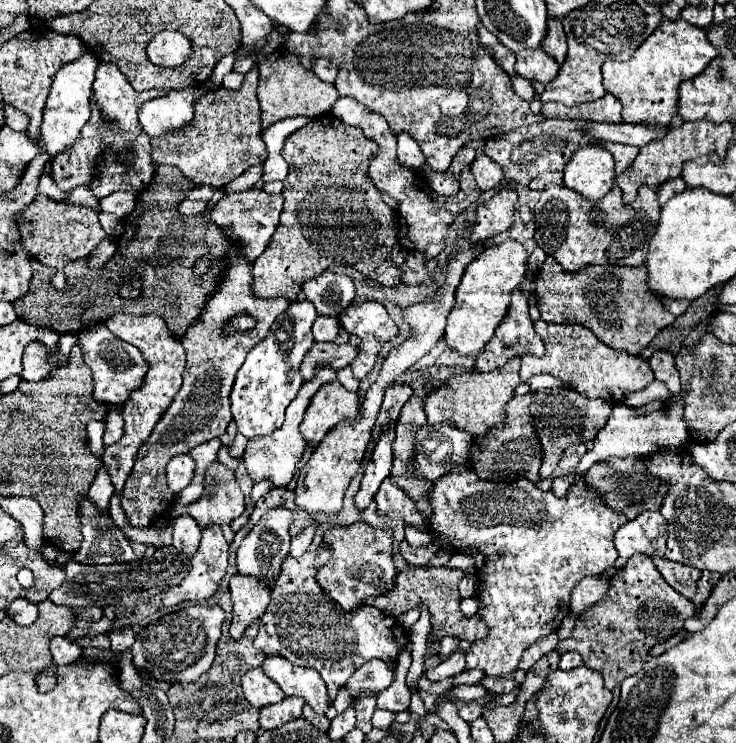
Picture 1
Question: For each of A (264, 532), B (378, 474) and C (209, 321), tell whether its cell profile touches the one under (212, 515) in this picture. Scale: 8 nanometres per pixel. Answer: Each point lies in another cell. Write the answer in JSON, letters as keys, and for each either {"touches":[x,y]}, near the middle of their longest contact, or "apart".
{"A":"apart","B":"apart","C":{"touches":[169,508]}}

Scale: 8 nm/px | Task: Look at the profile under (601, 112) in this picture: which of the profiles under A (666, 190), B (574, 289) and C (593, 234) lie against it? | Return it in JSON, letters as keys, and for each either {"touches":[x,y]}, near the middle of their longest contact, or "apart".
{"A":"apart","B":"apart","C":"apart"}

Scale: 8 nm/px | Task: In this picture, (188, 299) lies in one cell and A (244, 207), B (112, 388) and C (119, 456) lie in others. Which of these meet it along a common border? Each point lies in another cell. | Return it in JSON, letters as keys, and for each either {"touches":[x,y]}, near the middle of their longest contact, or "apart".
{"A":{"touches":[219,227]},"B":{"touches":[90,327]},"C":{"touches":[148,313]}}

